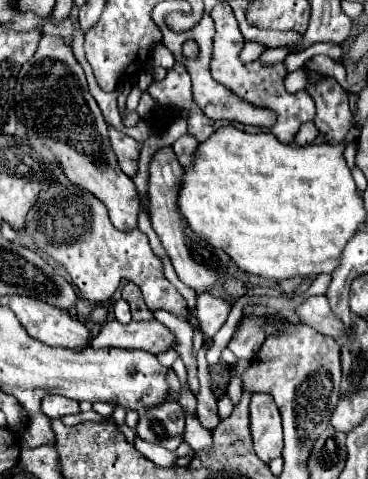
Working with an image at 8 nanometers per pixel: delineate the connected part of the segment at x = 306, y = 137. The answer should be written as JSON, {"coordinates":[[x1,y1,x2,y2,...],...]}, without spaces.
{"coordinates":[[305,123,305,125,301,127,301,131,297,133,297,137,295,137,295,143,297,143,297,145,309,145,309,143,313,143,317,137,319,137,319,129,317,129,313,123]]}

